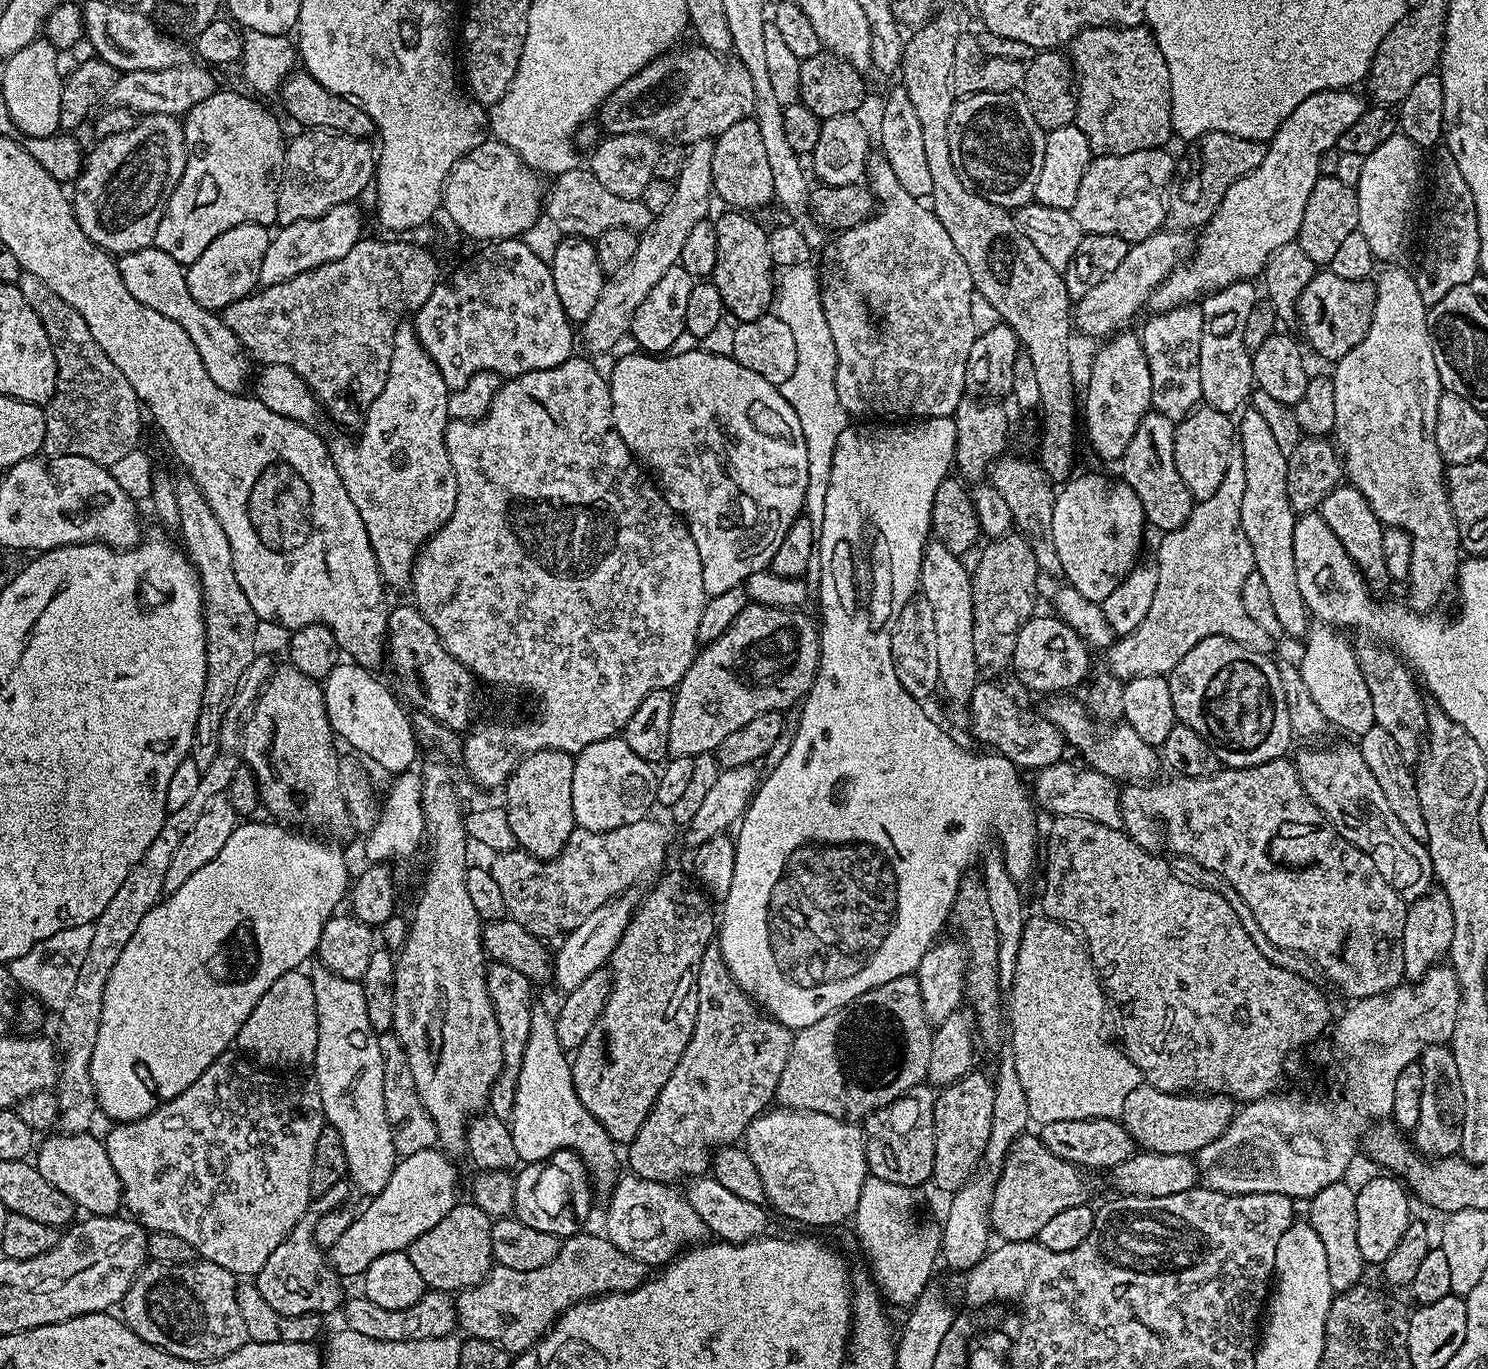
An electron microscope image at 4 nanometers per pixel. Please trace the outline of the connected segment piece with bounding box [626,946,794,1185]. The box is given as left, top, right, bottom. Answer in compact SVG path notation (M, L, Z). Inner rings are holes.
M710 946L702 954L696 979L698 1014L686 1050L678 1058L678 1066L670 1074L662 1094L650 1110L642 1130L627 1145L631 1175L641 1176L659 1184L675 1185L683 1176L699 1178L709 1171L717 1148L735 1145L748 1131L753 1120L775 1101L778 1078L786 1070L786 1058L792 1049L793 1029L782 1026L765 1014L740 989L722 958L719 947Z

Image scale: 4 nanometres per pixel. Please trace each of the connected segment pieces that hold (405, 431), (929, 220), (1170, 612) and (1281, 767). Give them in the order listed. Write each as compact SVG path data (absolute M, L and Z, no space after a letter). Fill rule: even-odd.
M402 322L394 334L386 386L382 386L382 394L378 394L378 398L374 398L374 402L363 413L364 429L356 444L348 436L336 436L327 441L328 453L338 470L338 478L342 478L342 486L346 486L350 502L354 502L354 506L358 506L358 514L362 514L380 577L389 589L407 589L411 585L412 567L416 564L421 548L448 521L450 514L454 514L458 482L454 466L450 466L450 454L446 454L444 437L450 423L447 410L449 395L450 389L438 366L434 366L422 342L418 342L415 327L411 323Z
M876 150L869 155L866 167L866 187L872 193L875 203L879 205L867 220L853 228L843 229L836 240L836 264L844 275L844 280L836 280L832 288L825 287L824 313L826 314L826 326L830 326L830 338L834 338L834 350L836 351L836 373L834 374L834 386L838 390L838 402L844 407L844 411L852 418L923 418L926 416L951 416L955 417L956 407L965 399L964 384L969 383L968 355L970 346L974 346L978 333L973 325L973 315L970 314L970 300L973 294L970 270L966 270L966 262L958 254L954 242L950 242L950 234L946 234L942 222L938 222L936 215L932 213L927 203L921 202L917 197L906 194L902 186L898 186L898 178L894 178L894 170L890 170L890 162L886 162L884 153ZM872 316L880 316L880 320L888 328L875 328L872 325Z
M1233 454L1226 466L1226 478L1222 478L1222 486L1210 498L1199 501L1193 507L1188 521L1178 530L1165 532L1159 538L1160 549L1156 552L1154 567L1158 574L1158 590L1154 590L1154 602L1150 602L1150 610L1146 610L1146 618L1138 622L1133 632L1121 635L1107 649L1107 671L1121 682L1127 682L1143 676L1163 676L1168 673L1194 650L1198 642L1211 636L1225 636L1255 652L1271 653L1274 637L1266 634L1250 614L1246 614L1246 606L1242 606L1242 586L1246 586L1246 578L1254 571L1256 563L1250 550L1250 542L1246 542L1246 530L1242 530L1242 494L1246 494L1246 466L1244 458Z
M1281 758L1271 760L1265 764L1259 764L1253 768L1229 768L1207 776L1201 780L1192 780L1189 776L1176 776L1172 780L1161 779L1159 782L1141 782L1128 784L1120 794L1120 818L1123 831L1128 833L1130 839L1135 840L1138 846L1142 846L1147 852L1156 852L1159 844L1164 840L1164 828L1168 828L1168 848L1177 857L1185 860L1196 860L1203 868L1215 872L1221 877L1223 883L1233 888L1250 906L1250 910L1256 919L1256 928L1272 944L1285 944L1292 952L1305 952L1310 959L1316 960L1316 964L1324 972L1329 972L1340 983L1340 988L1348 998L1363 998L1366 996L1378 996L1386 994L1391 988L1397 988L1405 979L1404 959L1402 958L1402 934L1406 930L1406 914L1409 905L1405 897L1397 892L1395 886L1386 882L1374 866L1374 862L1358 846L1354 846L1346 838L1342 838L1336 827L1326 819L1314 806L1314 802L1306 794L1302 786L1300 776L1296 773L1296 765L1291 759Z

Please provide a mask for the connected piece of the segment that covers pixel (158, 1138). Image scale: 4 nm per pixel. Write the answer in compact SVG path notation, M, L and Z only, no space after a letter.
M231 1051L223 1052L189 1088L182 1090L182 1094L178 1094L172 1100L163 1101L143 1120L120 1122L112 1126L108 1136L103 1137L103 1142L106 1154L110 1154L110 1166L114 1166L114 1174L118 1174L120 1179L123 1207L129 1208L133 1212L129 1213L143 1224L149 1233L175 1234L194 1249L201 1261L222 1266L237 1278L252 1278L256 1272L262 1270L266 1258L269 1258L294 1230L295 1224L306 1214L308 1205L314 1199L310 1186L310 1166L314 1166L314 1146L318 1146L318 1134L322 1134L326 1121L320 1092L311 1083L287 1080L284 1077L287 1075L265 1070L249 1062L243 1055L232 1055Z

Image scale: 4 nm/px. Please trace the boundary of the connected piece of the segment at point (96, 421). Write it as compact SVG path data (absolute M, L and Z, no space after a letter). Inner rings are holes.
M21 271L18 287L22 298L38 314L46 334L50 338L50 346L54 350L54 362L56 363L56 389L44 408L46 418L46 438L44 439L43 451L50 456L56 455L78 455L90 458L91 461L111 466L119 462L125 454L135 450L140 441L140 412L142 416L142 405L140 399L134 394L134 386L126 382L126 374L106 358L106 350L94 342L94 334L90 334L90 326L86 326L86 318L74 310L42 278L34 278L34 274Z

